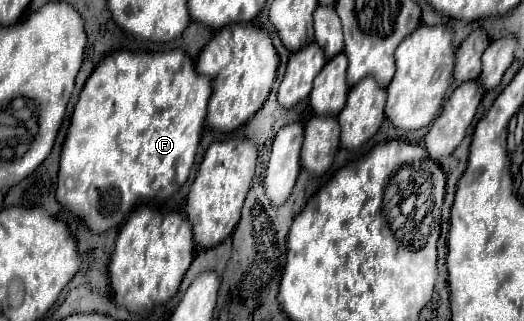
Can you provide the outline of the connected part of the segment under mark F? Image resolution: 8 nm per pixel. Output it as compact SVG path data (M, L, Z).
M182 49L168 53L110 53L88 77L74 107L60 155L56 201L78 215L92 233L120 227L142 199L172 197L188 179L200 143L212 81L198 75Z

